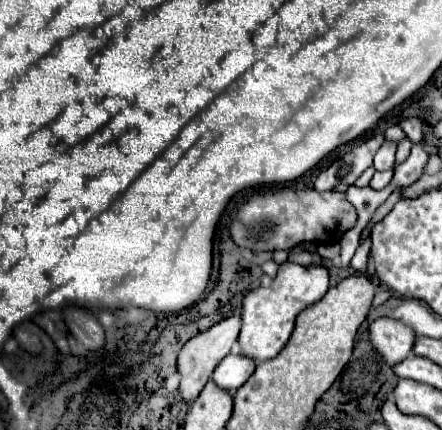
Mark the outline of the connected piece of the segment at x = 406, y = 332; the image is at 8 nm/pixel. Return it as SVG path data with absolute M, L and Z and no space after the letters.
M380 317L370 325L370 339L376 351L384 355L384 361L394 367L412 353L416 333L410 325L394 317Z

